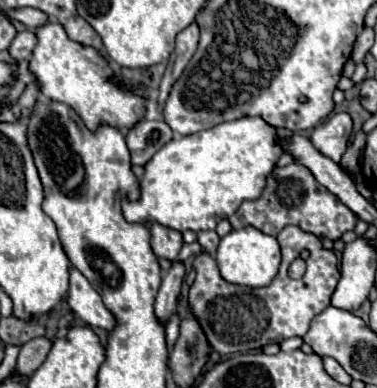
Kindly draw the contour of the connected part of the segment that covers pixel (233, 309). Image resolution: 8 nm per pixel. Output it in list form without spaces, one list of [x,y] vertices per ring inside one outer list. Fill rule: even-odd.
[[[294,225],[284,227],[276,235],[276,241],[282,249],[282,265],[274,281],[268,287],[260,289],[250,289],[224,281],[218,273],[214,257],[210,257],[208,253],[200,253],[194,261],[196,281],[190,287],[190,309],[194,311],[194,317],[200,321],[208,337],[208,343],[220,355],[260,349],[268,343],[280,343],[282,339],[296,335],[302,337],[308,331],[310,321],[330,305],[330,295],[340,279],[338,259],[334,251],[322,249],[318,237],[304,233]],[[302,249],[310,251],[310,257],[306,259],[308,269],[302,279],[294,281],[288,277],[288,265],[296,257],[300,257]]]

